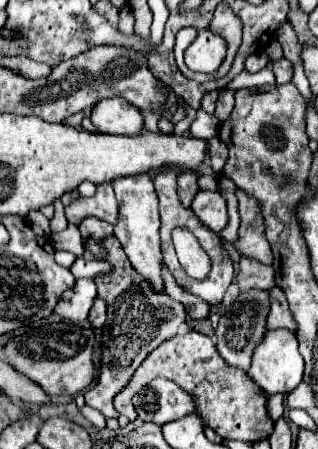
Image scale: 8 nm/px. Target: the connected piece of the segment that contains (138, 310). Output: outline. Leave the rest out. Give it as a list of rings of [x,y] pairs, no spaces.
[[[115,236],[101,240],[105,258],[113,270],[95,278],[97,296],[107,302],[107,322],[101,328],[101,368],[97,384],[85,392],[85,404],[97,408],[105,418],[119,418],[113,406],[113,398],[127,386],[141,362],[165,340],[173,338],[181,324],[187,322],[187,310],[181,302],[173,302],[167,292],[157,292],[147,278],[133,270],[129,258],[121,250]]]

